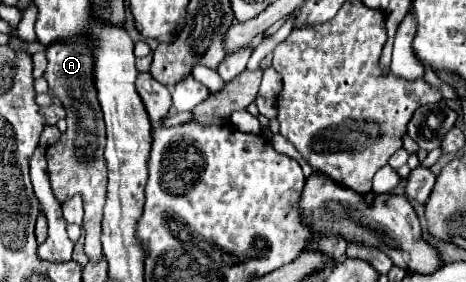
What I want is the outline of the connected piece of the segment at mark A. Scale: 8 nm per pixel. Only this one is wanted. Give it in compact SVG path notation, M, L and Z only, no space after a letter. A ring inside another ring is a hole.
M86 43L72 45L50 45L46 49L48 67L46 81L52 93L62 101L68 117L68 129L60 135L56 143L46 149L50 189L58 203L66 203L74 195L80 195L84 201L84 231L86 231L86 255L96 261L102 257L100 245L100 213L104 209L107 187L107 166L104 159L106 128L100 103L96 101L96 89L92 85L92 47Z

